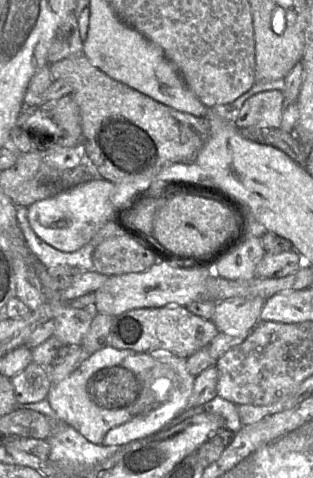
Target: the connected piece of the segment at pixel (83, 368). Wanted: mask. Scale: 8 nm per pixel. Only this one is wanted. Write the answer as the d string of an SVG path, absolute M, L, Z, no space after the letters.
M107 345L93 353L91 359L86 358L70 375L56 383L56 387L46 399L56 412L60 422L71 425L90 442L101 444L110 429L122 425L137 416L147 414L148 412L135 413L130 408L102 408L91 400L87 391L88 381L95 373L103 368L119 365L130 353L135 353L135 351L115 349Z

